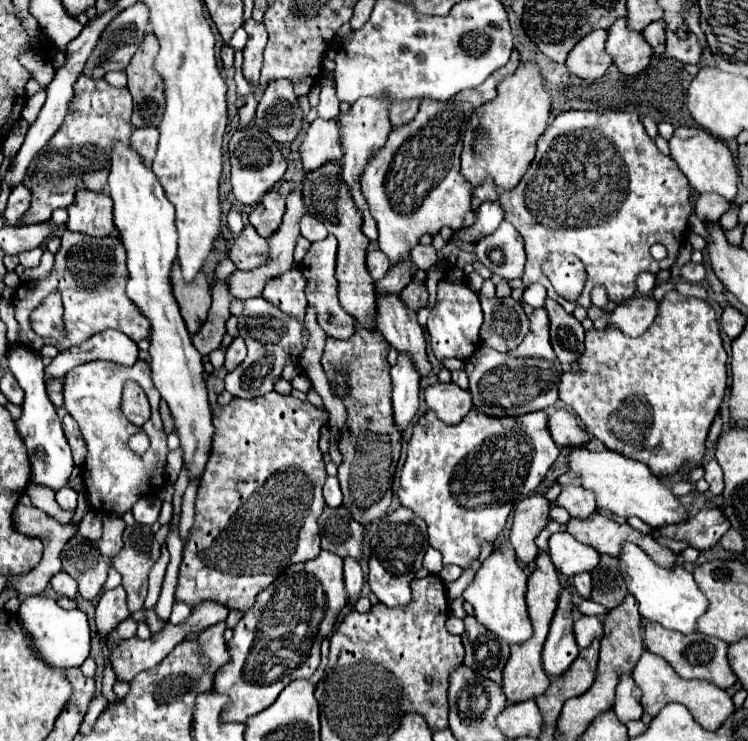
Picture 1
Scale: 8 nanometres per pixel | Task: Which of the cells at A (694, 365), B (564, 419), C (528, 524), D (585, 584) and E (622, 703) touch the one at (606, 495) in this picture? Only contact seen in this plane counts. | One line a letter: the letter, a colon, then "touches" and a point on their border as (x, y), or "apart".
A: touches (636, 460)
B: touches (580, 446)
C: apart
D: apart
E: apart

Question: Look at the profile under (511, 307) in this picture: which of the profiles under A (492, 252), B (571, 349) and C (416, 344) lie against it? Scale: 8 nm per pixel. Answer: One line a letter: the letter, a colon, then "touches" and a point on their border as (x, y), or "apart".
A: apart
B: apart
C: apart

